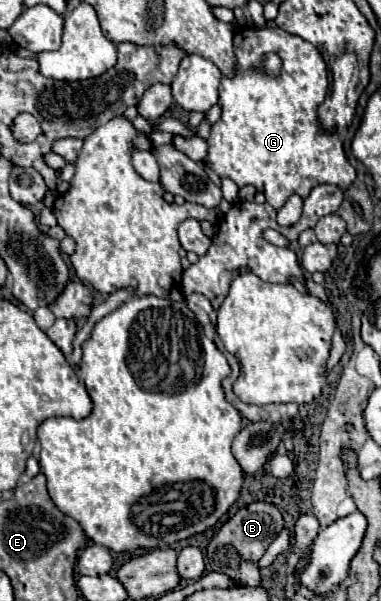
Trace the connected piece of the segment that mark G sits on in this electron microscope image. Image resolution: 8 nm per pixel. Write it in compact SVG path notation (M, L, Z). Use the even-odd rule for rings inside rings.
M242 26L234 34L234 52L242 70L234 78L222 78L220 120L208 136L208 156L218 176L232 178L238 186L254 186L266 194L266 202L280 210L292 196L308 196L320 184L334 184L342 192L354 182L356 170L346 160L338 132L328 132L318 120L318 106L326 98L326 64L318 48L282 28ZM266 52L282 58L286 70L278 78L254 68Z

